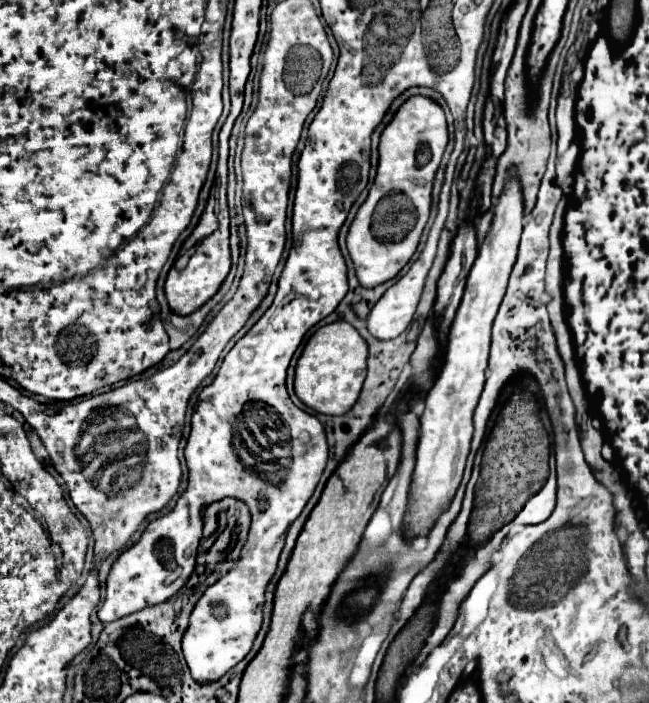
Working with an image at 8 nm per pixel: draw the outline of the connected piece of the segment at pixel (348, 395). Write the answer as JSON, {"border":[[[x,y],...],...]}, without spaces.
{"border":[[[334,321],[330,325],[320,327],[304,345],[302,357],[296,363],[296,379],[294,379],[294,393],[298,395],[298,399],[314,409],[316,413],[322,415],[342,415],[346,411],[350,411],[350,407],[356,403],[364,377],[366,377],[366,359],[368,359],[368,347],[366,341],[360,337],[360,333],[346,321]]]}

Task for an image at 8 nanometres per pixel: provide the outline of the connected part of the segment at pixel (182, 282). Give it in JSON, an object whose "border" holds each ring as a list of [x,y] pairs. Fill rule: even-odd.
{"border":[[[196,225],[196,229],[184,241],[180,251],[188,255],[188,263],[182,271],[178,271],[176,267],[170,269],[164,291],[166,291],[168,303],[174,307],[174,311],[178,311],[178,315],[190,315],[194,309],[200,309],[220,289],[222,281],[226,279],[226,275],[230,271],[228,229],[222,231],[222,233],[216,233],[214,239],[210,239],[208,235],[198,233],[198,225]]]}

